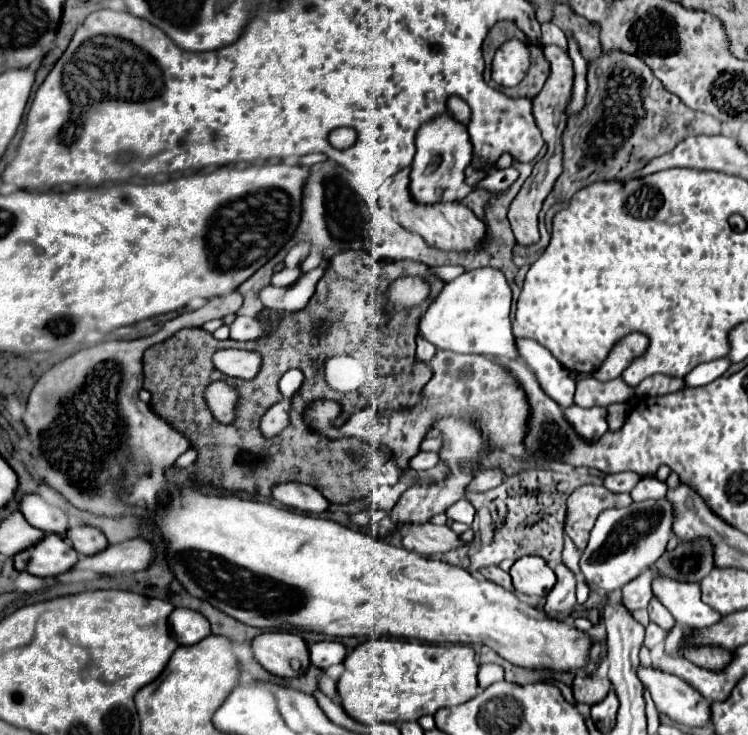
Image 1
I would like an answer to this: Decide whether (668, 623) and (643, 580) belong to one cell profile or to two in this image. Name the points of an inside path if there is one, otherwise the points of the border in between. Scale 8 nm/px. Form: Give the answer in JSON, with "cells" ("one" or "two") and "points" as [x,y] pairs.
{"cells":"two","points":[[651,623],[647,606],[650,604],[651,598],[654,595]]}

